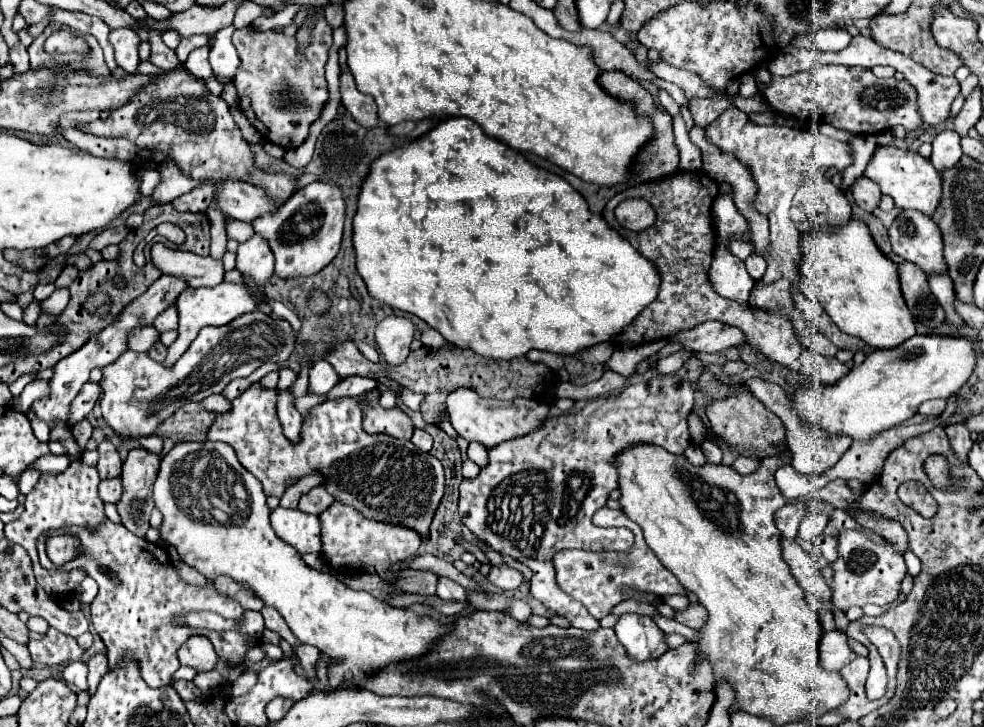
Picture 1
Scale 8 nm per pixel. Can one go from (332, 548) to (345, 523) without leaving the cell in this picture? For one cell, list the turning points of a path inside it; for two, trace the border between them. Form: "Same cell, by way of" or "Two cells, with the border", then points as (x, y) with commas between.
Same cell, by way of (339, 537)

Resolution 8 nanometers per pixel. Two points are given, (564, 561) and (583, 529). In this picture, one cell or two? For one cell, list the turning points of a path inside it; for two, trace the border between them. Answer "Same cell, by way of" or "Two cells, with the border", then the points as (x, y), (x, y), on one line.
Two cells, with the border (577, 599), (563, 592), (557, 584), (556, 570), (553, 564), (553, 558), (557, 555), (557, 552), (570, 549), (598, 553), (617, 551)

